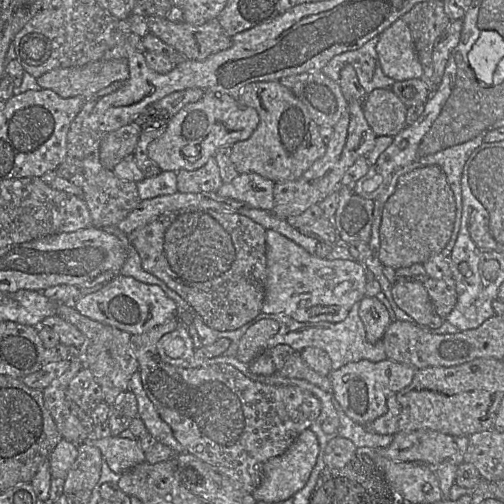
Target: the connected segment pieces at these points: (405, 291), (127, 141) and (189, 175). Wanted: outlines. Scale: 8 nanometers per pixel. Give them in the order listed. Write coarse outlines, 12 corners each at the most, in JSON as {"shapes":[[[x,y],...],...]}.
{"shapes":[[[397,281],[396,304],[420,326],[437,315],[424,283]],[[134,122],[103,135],[102,166],[114,167],[136,148],[142,130]],[[215,157],[176,173],[181,193],[216,193],[223,185]]]}

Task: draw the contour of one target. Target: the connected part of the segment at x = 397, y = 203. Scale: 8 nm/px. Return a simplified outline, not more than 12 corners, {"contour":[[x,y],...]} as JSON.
{"contour":[[437,165],[398,179],[380,226],[394,269],[442,253],[456,200]]}

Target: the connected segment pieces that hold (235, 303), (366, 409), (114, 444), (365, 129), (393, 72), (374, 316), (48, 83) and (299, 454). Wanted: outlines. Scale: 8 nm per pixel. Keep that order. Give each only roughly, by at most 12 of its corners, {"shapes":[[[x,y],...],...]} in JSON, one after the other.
{"shapes":[[[167,213],[128,234],[142,268],[204,323],[260,314],[266,230]],[[389,358],[332,370],[332,395],[356,423],[387,411],[387,399],[418,369]],[[114,435],[89,436],[115,473],[145,462],[138,440]],[[363,103],[348,107],[326,152],[302,176],[276,183],[271,213],[297,216],[341,186],[374,148]],[[402,19],[379,35],[386,76],[421,78],[422,65]],[[376,297],[360,301],[359,315],[370,343],[381,340],[391,323]],[[126,59],[48,71],[43,89],[92,98],[129,78]],[[307,428],[263,468],[254,499],[284,501],[306,484],[319,454]]]}

